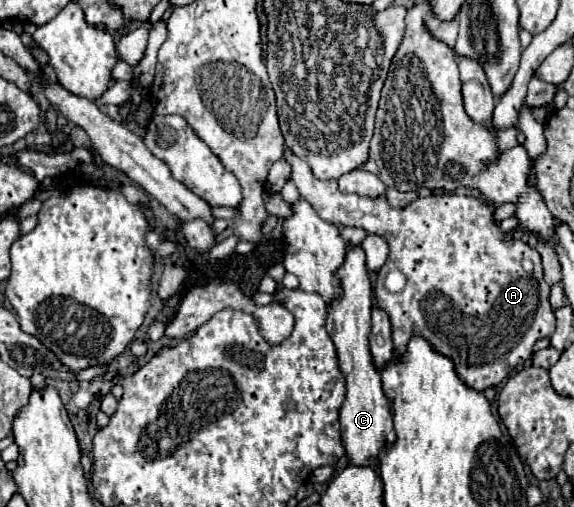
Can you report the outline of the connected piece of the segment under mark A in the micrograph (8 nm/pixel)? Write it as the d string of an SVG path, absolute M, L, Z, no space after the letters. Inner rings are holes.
M285 148L285 160L291 166L291 180L295 182L299 194L313 204L321 218L333 222L335 226L363 228L369 234L379 234L389 242L391 252L385 266L379 270L375 296L377 306L383 308L391 318L395 356L405 352L411 336L421 334L437 352L453 358L457 374L467 386L483 392L485 388L497 386L509 378L519 364L525 364L531 358L533 344L543 336L551 336L555 330L555 312L549 304L551 288L543 280L539 252L523 240L507 238L507 234L495 224L493 210L485 206L481 198L435 192L427 198L417 198L405 208L393 208L385 196L369 198L339 192L335 180L315 178L309 164L295 156L289 148ZM391 270L399 270L407 278L405 288L397 294L391 294L383 284Z

